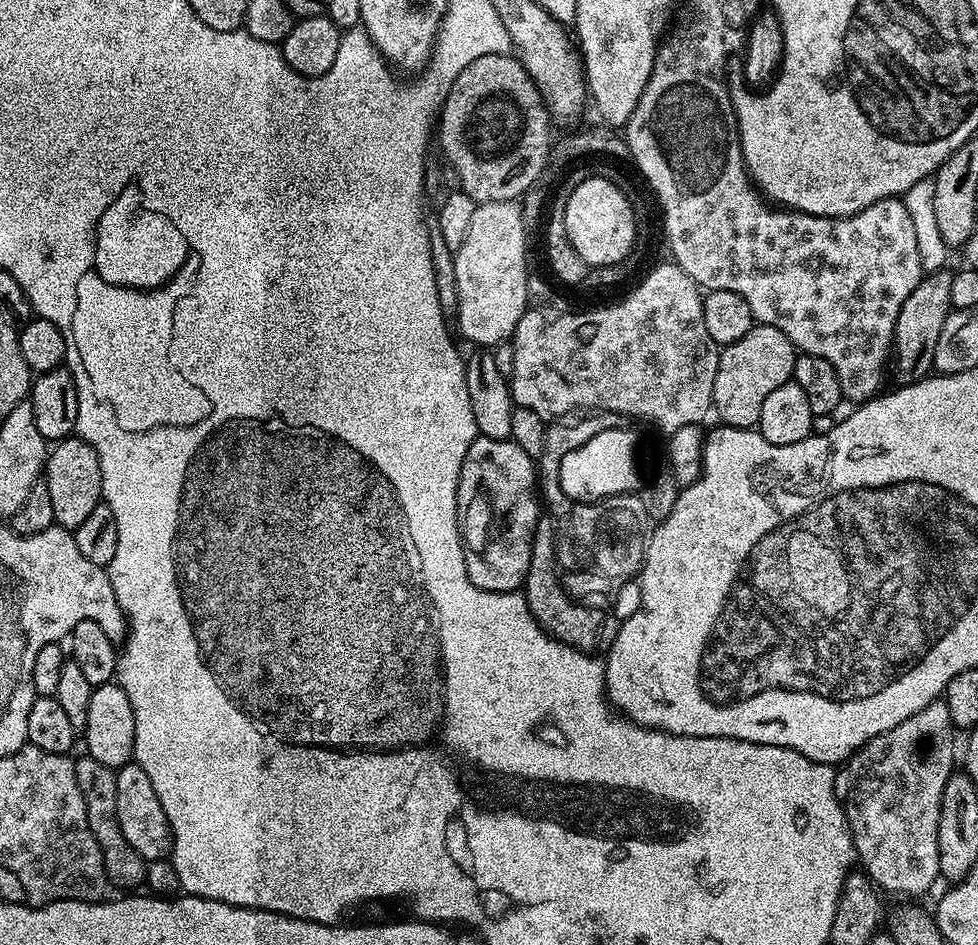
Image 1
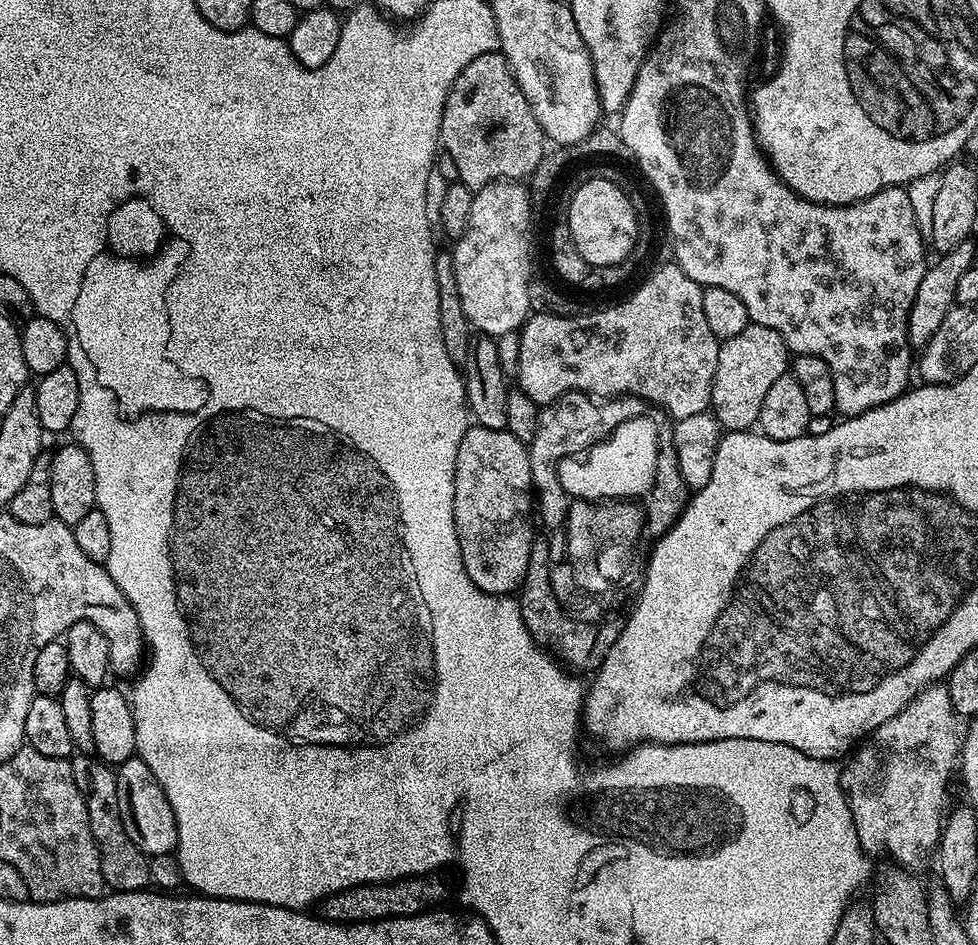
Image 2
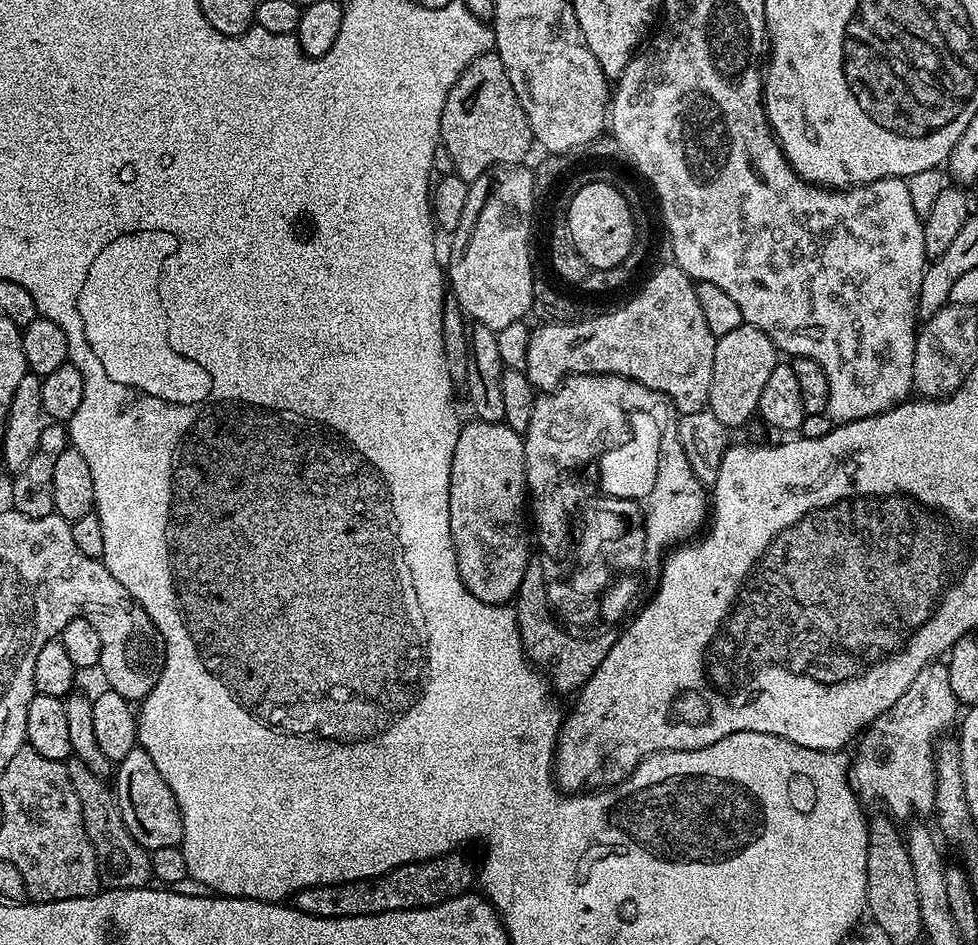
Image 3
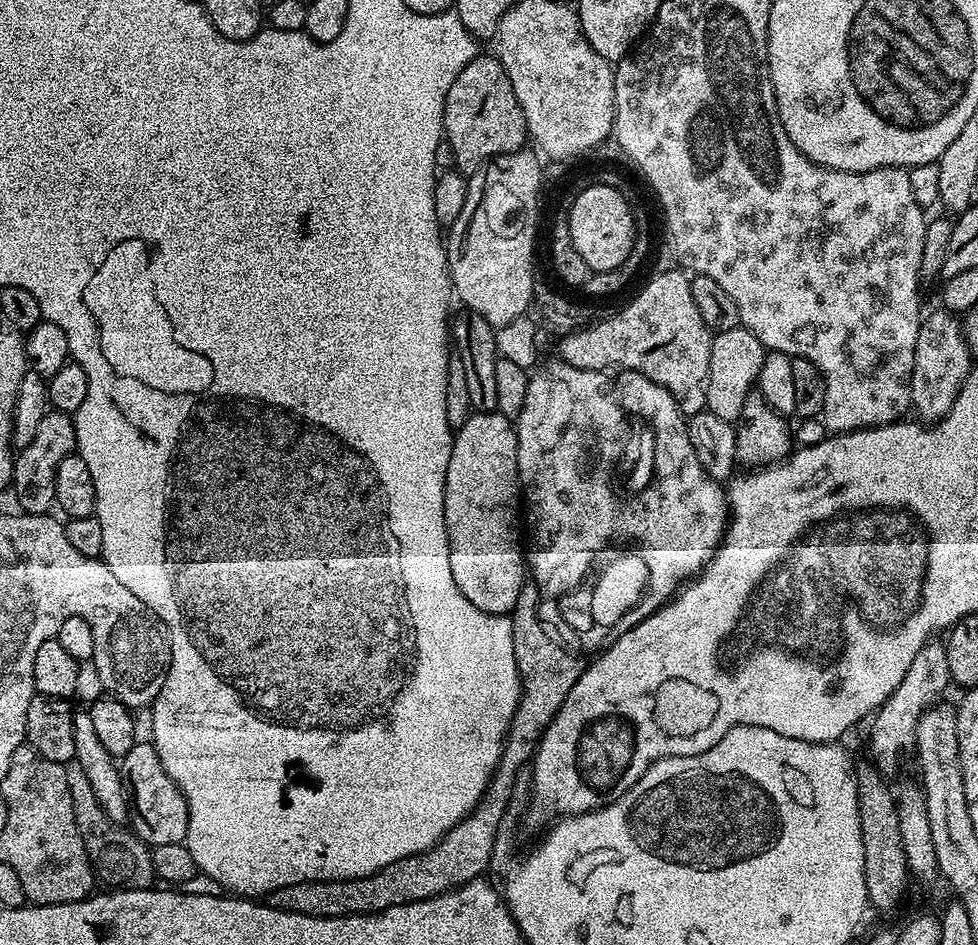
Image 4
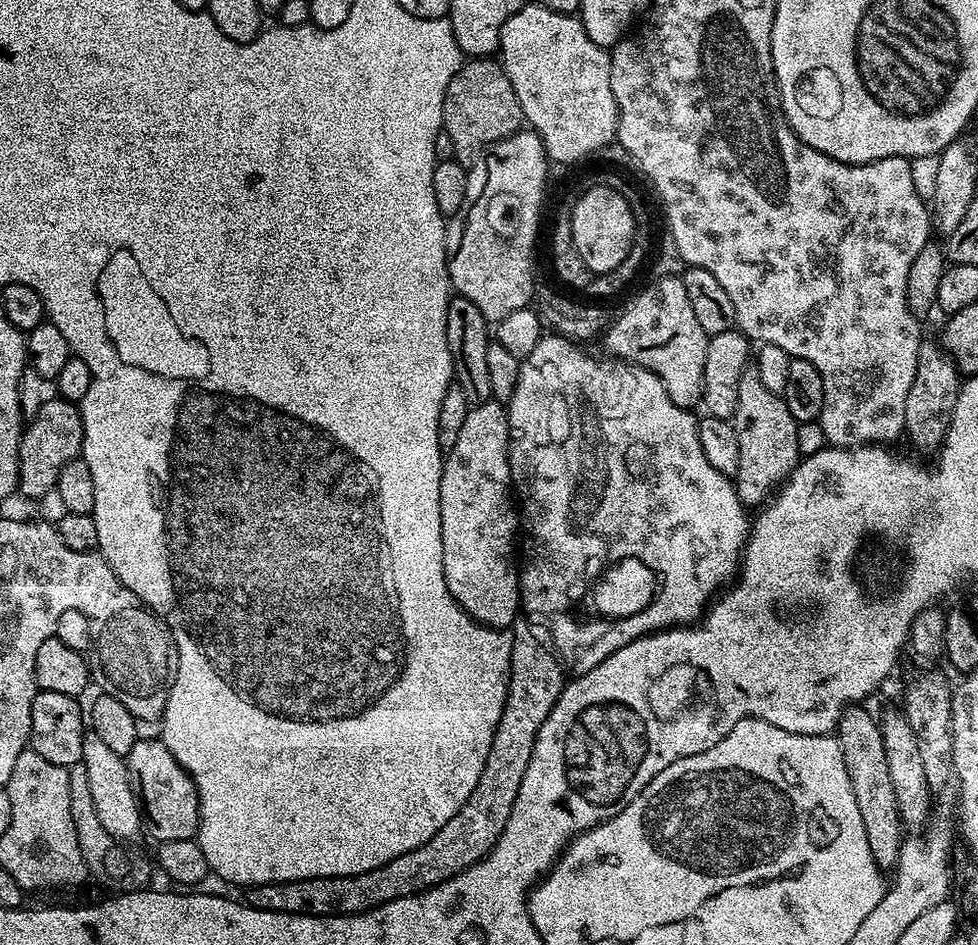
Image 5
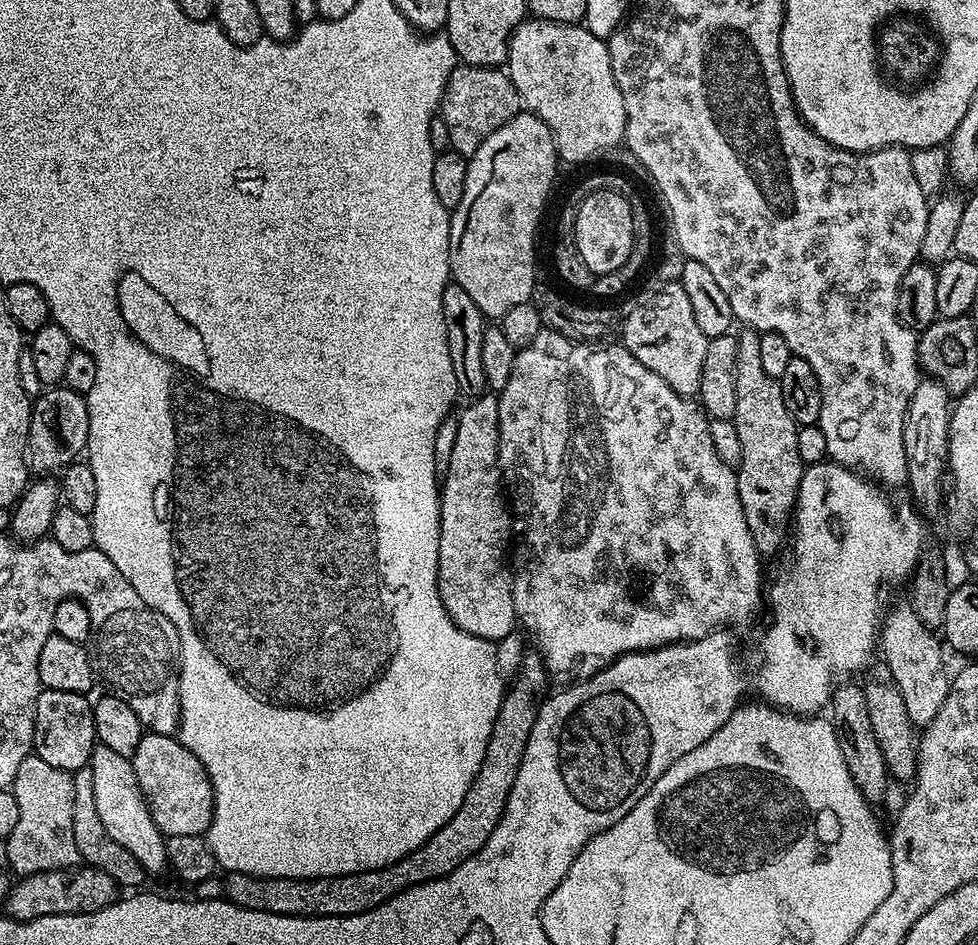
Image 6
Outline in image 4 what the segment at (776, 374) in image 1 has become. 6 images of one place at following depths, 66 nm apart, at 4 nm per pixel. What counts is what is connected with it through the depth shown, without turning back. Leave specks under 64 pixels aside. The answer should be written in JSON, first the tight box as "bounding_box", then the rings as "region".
{"bounding_box":[706,326,766,421],"region":[[[742,326],[716,332],[710,346],[710,370],[706,382],[706,408],[717,418],[735,421],[746,406],[746,398],[757,387],[759,371],[762,370],[766,349],[750,330]]]}

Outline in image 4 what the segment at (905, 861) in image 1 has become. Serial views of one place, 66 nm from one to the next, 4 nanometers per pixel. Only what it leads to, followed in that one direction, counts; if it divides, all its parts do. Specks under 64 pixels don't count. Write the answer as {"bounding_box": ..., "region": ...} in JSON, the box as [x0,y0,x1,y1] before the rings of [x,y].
{"bounding_box":[868,642,952,778],"region":[[[930,642],[918,650],[914,662],[910,662],[910,670],[906,670],[906,678],[898,682],[898,690],[894,690],[894,694],[890,694],[888,701],[876,709],[871,717],[872,733],[868,736],[868,752],[872,755],[870,760],[876,771],[885,778],[892,778],[899,770],[904,755],[907,752],[909,755],[915,749],[916,731],[922,714],[933,707],[952,684],[950,662],[946,662],[944,644],[936,643]]]}

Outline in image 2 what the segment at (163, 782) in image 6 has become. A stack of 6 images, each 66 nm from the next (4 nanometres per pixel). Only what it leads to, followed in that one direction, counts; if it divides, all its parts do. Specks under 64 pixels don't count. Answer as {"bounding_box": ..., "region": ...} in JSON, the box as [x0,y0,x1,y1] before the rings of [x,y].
{"bounding_box":[116,756,178,856],"region":[[[131,756],[116,768],[116,781],[118,810],[122,814],[122,826],[126,826],[126,834],[130,834],[130,842],[134,842],[134,846],[138,846],[148,856],[175,853],[178,826],[174,810],[170,810],[170,802],[162,786],[158,786],[158,778],[150,774],[150,766],[146,766],[146,762],[142,762],[139,756]]]}

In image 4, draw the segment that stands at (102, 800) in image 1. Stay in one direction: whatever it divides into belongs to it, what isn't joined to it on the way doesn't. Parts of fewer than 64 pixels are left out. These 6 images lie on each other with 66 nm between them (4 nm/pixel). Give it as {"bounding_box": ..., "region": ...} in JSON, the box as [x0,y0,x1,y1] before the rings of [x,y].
{"bounding_box":[66,762,156,890],"region":[[[72,762],[67,765],[66,783],[70,786],[70,802],[74,802],[74,822],[78,822],[78,834],[82,834],[82,846],[86,846],[86,854],[90,858],[97,881],[112,890],[142,890],[153,887],[156,871],[152,865],[149,845],[140,841],[127,827],[111,820],[106,814],[106,810],[102,810],[102,806],[98,802],[98,794],[94,794],[93,787],[86,779],[86,770],[82,770],[80,764]]]}

